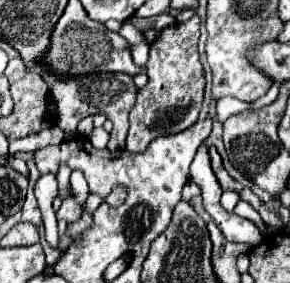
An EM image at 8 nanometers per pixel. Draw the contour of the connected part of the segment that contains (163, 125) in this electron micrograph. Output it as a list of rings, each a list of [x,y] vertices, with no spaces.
[[[191,18],[183,24],[167,26],[159,32],[157,40],[151,44],[147,76],[149,82],[137,94],[137,104],[131,110],[129,134],[127,134],[127,150],[129,152],[145,152],[151,140],[159,136],[171,136],[187,130],[197,122],[199,108],[203,102],[205,76],[203,66],[199,62],[197,52],[199,40],[199,18]]]

